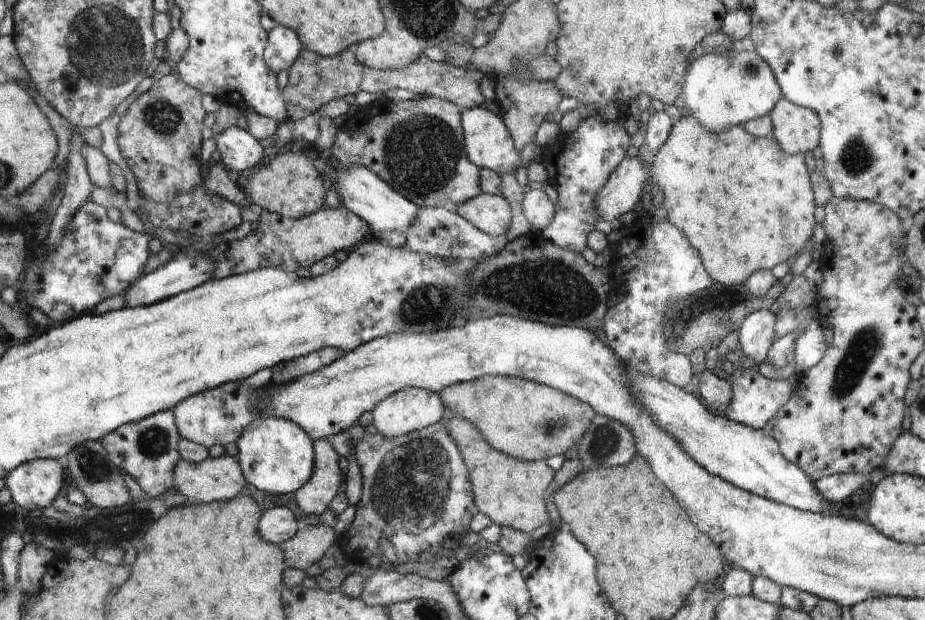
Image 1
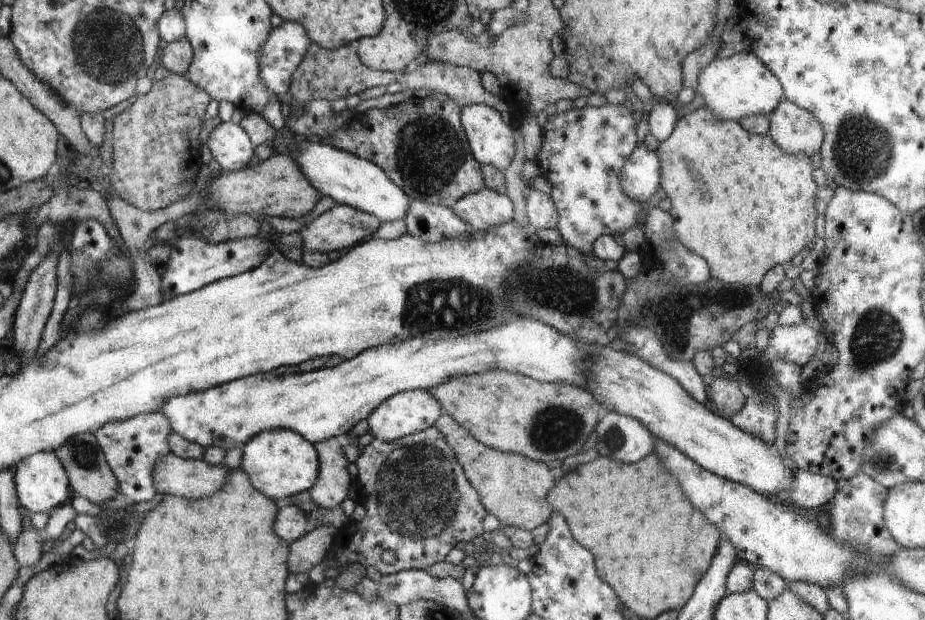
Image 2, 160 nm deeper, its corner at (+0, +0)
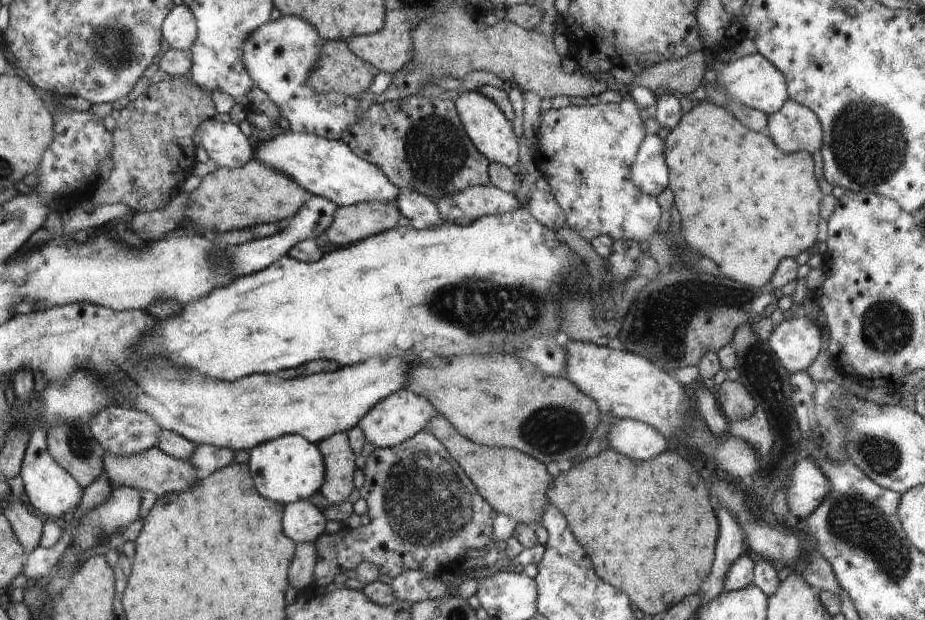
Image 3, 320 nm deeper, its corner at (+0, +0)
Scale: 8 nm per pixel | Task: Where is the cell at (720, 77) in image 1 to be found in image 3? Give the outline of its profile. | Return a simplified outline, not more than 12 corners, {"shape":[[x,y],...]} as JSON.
{"shape":[[760,53],[714,70],[709,98],[770,116],[789,99],[784,74]]}

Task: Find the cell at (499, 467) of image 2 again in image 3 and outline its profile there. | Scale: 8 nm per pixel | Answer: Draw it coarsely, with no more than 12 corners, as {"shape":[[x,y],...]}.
{"shape":[[444,415],[428,430],[495,511],[544,516],[550,476],[518,450],[472,444]]}

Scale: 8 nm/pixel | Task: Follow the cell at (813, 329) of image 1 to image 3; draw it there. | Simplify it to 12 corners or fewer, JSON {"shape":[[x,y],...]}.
{"shape":[[804,315],[783,320],[768,342],[790,374],[806,372],[822,346]]}

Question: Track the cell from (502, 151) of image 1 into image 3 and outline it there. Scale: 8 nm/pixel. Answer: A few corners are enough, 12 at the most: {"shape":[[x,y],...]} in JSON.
{"shape":[[457,93],[457,113],[491,163],[514,169],[518,140],[497,103]]}

